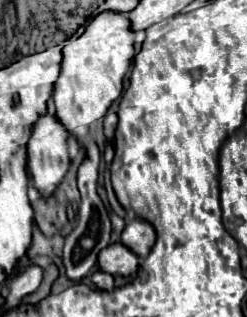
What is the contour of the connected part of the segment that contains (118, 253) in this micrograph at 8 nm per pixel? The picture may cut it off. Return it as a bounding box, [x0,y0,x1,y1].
[97,242,139,276]

